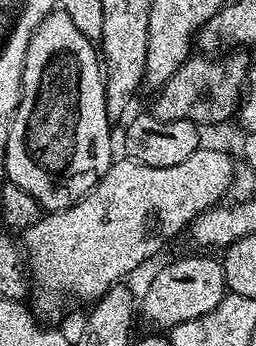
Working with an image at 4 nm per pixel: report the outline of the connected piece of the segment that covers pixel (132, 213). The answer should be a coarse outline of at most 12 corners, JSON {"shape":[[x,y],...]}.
{"shape":[[201,147],[113,160],[77,205],[23,230],[35,312],[87,303],[234,185]]}

